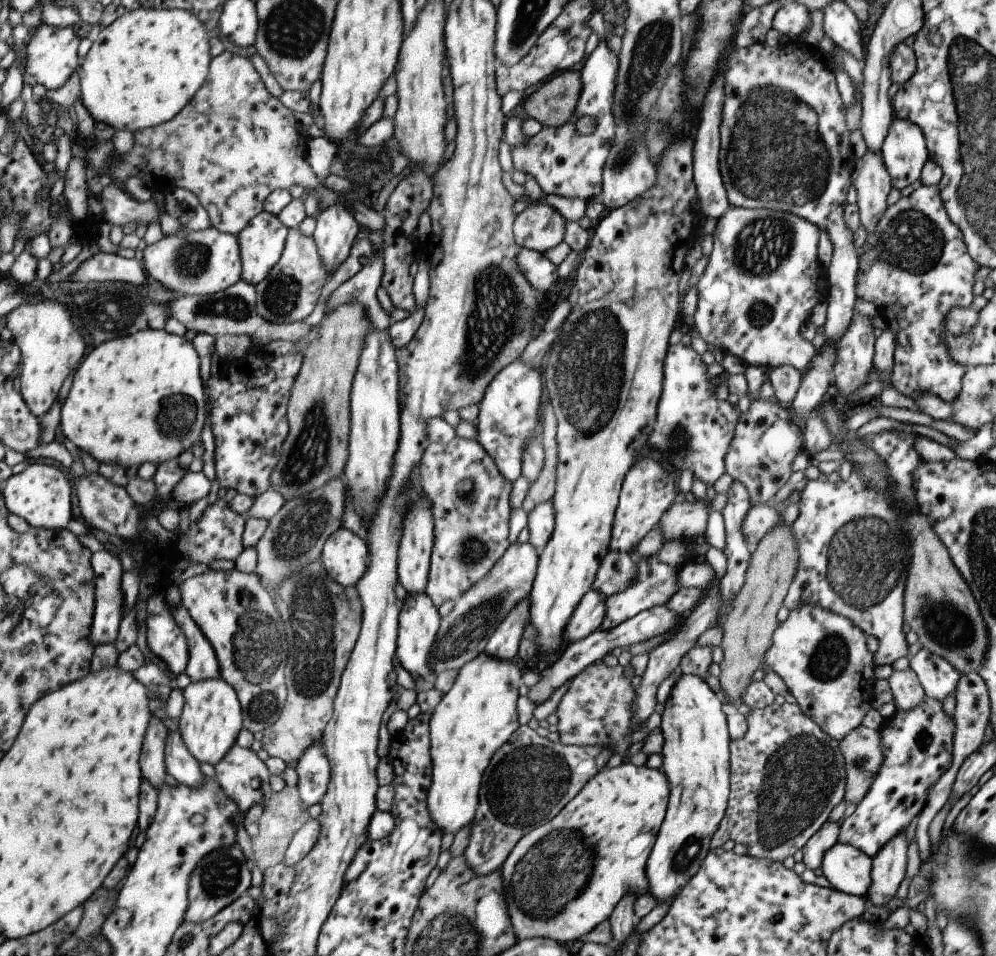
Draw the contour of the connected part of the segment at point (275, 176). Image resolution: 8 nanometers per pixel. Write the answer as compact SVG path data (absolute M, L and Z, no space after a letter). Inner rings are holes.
M224 50L211 59L205 82L185 107L168 122L133 133L131 150L120 157L115 154L105 174L119 187L135 177L153 193L183 188L199 200L212 228L236 237L253 216L263 211L263 202L272 189L288 191L290 186L301 186L313 194L316 207L321 211L343 198L343 194L333 192L318 181L306 162L307 137L297 128L299 124L294 114L267 92L249 59Z

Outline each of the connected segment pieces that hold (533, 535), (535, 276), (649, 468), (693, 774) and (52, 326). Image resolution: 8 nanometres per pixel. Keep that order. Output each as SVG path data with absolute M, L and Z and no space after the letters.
M551 500L533 506L526 513L528 542L537 551L542 550L551 537L554 526L554 509Z
M521 248L517 252L515 264L517 264L517 269L520 274L525 276L529 285L542 294L549 290L558 278L557 267L535 250Z
M643 458L637 464L633 464L631 470L625 472L611 526L610 552L632 553L641 538L656 527L665 510L676 502L676 480L663 467L663 463L651 458Z
M680 674L675 680L673 690L669 692L663 712L661 712L661 724L657 731L663 736L663 747L660 752L663 766L661 772L665 774L669 782L669 806L665 810L665 818L659 826L659 834L655 838L655 844L647 857L644 868L648 880L648 892L654 896L658 905L669 898L677 888L681 888L697 872L703 857L709 850L708 844L711 835L717 830L717 825L723 818L727 797L729 796L729 744L726 716L727 711L723 702L709 689L709 686L700 677Z
M44 300L36 304L23 302L5 316L4 328L11 332L11 340L20 351L21 370L19 394L27 409L35 417L43 416L55 402L63 380L69 376L73 366L83 358L85 345L77 328L73 328L69 310L56 300Z

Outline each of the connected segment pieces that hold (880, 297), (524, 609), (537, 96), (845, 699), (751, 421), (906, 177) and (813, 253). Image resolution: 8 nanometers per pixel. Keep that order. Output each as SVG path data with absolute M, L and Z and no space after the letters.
M921 185L907 198L900 197L893 205L887 205L877 226L866 236L858 252L858 264L855 274L856 297L871 302L886 328L895 336L891 386L910 399L921 392L927 392L941 398L945 403L955 400L955 394L961 388L964 367L957 362L951 362L943 344L943 334L946 332L945 316L953 306L969 307L973 299L973 274L979 266L969 258L959 228L947 217L939 190L935 186Z
M529 597L523 598L513 610L509 610L506 618L499 622L496 630L489 636L483 653L501 662L509 662L518 650L519 640L523 634L523 624L529 614Z
M577 68L571 71L562 71L557 76L553 76L551 80L547 80L537 92L533 92L533 94L523 100L518 112L524 119L533 118L533 120L537 120L542 127L563 126L569 121L577 105L581 90L580 84L581 80Z
M801 604L789 610L787 618L779 622L764 655L765 665L775 673L796 701L804 716L813 720L827 736L841 742L853 728L861 725L865 712L871 709L875 693L873 656L865 645L865 634L847 618L813 604Z
M771 399L753 400L745 412L740 412L734 427L733 438L722 459L724 472L731 479L739 482L749 496L749 506L766 504L774 501L781 494L782 487L789 481L792 473L791 463L796 454L802 452L802 432L788 408Z
M893 118L881 144L880 156L889 176L890 188L900 191L913 185L928 160L923 134L913 122Z
M740 207L728 208L717 218L715 230L712 233L712 248L709 254L707 266L701 277L697 281L697 309L691 320L693 320L692 328L699 334L700 338L705 343L711 344L713 347L719 347L724 355L733 355L739 359L743 366L763 366L767 370L773 370L779 366L791 366L799 372L800 376L805 376L805 372L811 368L812 358L817 356L817 349L801 338L799 328L801 324L805 323L813 306L818 304L824 297L826 286L821 282L821 264L817 258L817 243L818 243L819 229L817 229L811 222L789 214L789 212L781 212L769 209L745 209Z

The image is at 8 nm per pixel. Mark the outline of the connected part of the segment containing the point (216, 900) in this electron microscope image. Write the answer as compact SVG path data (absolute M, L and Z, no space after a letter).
M237 845L211 850L207 856L199 858L187 880L187 910L183 914L182 922L205 922L224 906L231 904L250 887L249 872L246 858Z

